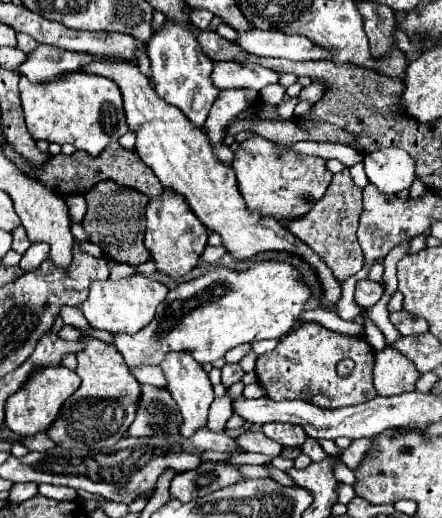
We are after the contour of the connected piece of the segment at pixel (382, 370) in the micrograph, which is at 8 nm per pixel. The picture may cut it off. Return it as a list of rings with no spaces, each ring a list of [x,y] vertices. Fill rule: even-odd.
[[[386,347],[375,353],[374,387],[378,395],[400,395],[414,391],[420,373],[398,351]],[[388,389],[388,391],[386,391]]]

